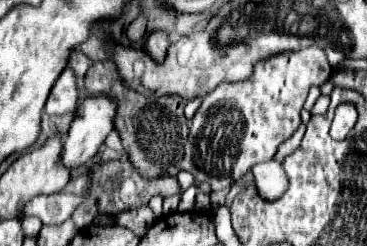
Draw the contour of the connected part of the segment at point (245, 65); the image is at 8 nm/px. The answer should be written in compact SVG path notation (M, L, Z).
M104 31L100 35L102 35L102 45L106 47L110 59L118 67L118 75L124 87L134 89L146 97L162 97L166 93L174 93L184 99L206 97L220 81L242 81L244 77L250 77L254 73L254 65L258 63L256 53L250 49L248 43L242 41L242 43L220 45L218 39L214 39L210 33L180 37L180 41L176 41L170 47L170 53L166 55L164 63L150 61L150 55L146 51L136 49L132 45L122 45Z

